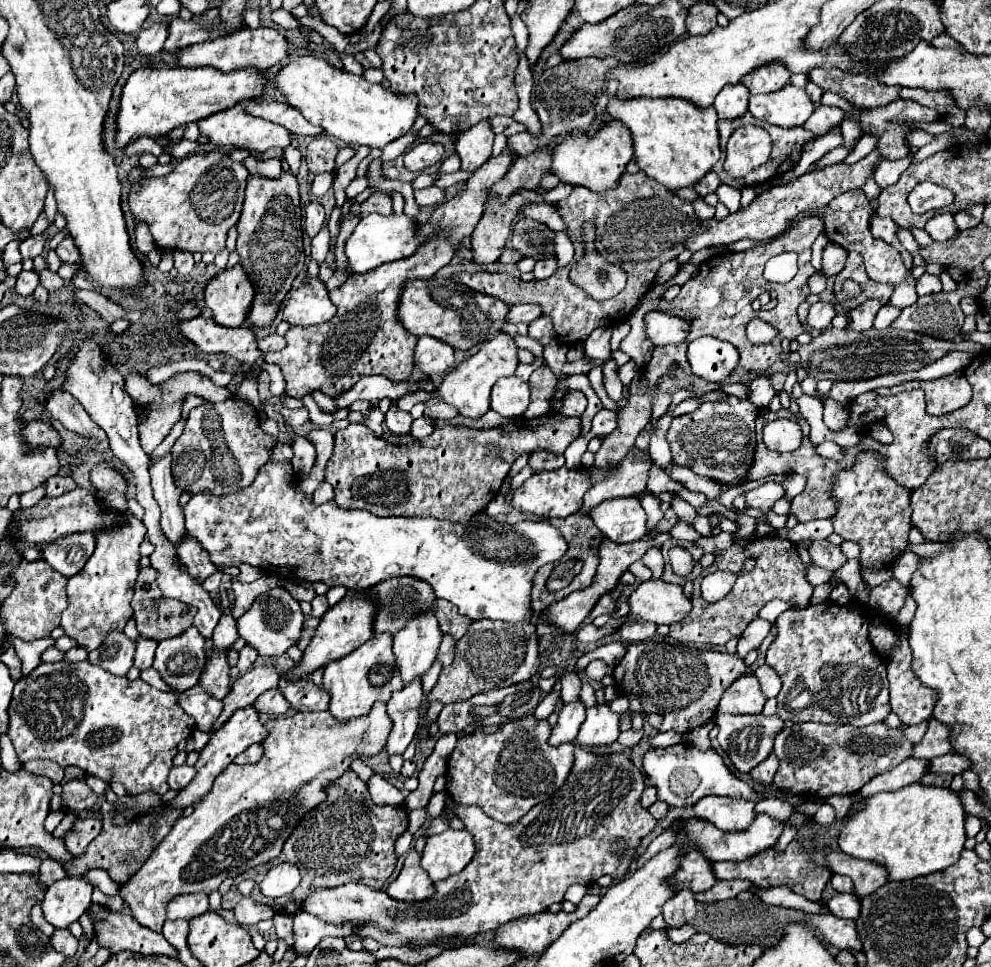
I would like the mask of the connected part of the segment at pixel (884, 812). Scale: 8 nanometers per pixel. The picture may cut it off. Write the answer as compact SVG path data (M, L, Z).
M910 783L898 791L892 793L878 793L864 801L864 807L854 811L850 815L850 821L840 831L840 849L852 857L876 861L888 869L890 881L902 881L902 879L914 879L920 875L930 875L936 871L944 871L946 867L954 865L960 857L960 851L964 849L966 831L964 831L964 805L960 801L960 795L952 789L934 787L934 785L922 785L922 783Z

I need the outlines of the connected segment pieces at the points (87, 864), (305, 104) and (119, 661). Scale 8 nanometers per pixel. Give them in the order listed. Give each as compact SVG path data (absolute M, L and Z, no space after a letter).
M146 793L146 795L138 795L138 797L128 797L126 795L126 797L116 799L116 803L108 803L104 799L102 807L100 807L102 833L96 837L96 841L92 841L86 847L86 853L74 857L68 863L62 863L62 867L70 877L84 877L84 873L88 869L104 869L110 875L112 881L116 881L118 885L124 885L130 879L130 875L134 875L144 865L144 861L150 857L150 853L160 845L160 841L164 839L164 829L168 829L168 833L170 833L170 829L174 827L174 821L178 821L182 811L184 809L170 809L166 803L162 803L158 793Z
M304 55L288 63L278 73L276 85L286 95L288 103L312 125L320 125L330 137L348 145L382 149L390 141L408 133L418 117L418 99L414 93L398 95L392 89L382 87L382 83L368 83L364 77L340 71L312 55Z
M110 631L104 643L98 649L90 651L88 661L108 669L114 675L126 675L134 661L134 649L136 641L126 639L122 631Z

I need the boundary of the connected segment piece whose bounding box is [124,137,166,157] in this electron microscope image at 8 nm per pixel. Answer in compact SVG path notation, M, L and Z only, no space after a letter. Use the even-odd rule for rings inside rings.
M140 137L134 145L128 145L126 149L124 149L124 153L126 155L140 155L140 153L152 153L152 155L160 155L160 153L164 153L166 149L162 149L162 145L158 145L158 141L156 139L150 139L150 137Z

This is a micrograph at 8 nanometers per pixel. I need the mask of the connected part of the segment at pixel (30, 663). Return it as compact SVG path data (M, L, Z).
M6 635L4 645L2 645L2 651L6 651L8 647L14 647L14 651L18 653L18 657L22 659L22 674L26 676L36 665L40 665L42 653L44 653L48 647L54 647L54 643L56 643L56 641L54 641L52 637L38 639L38 641L22 641L22 639L18 639L18 637Z

